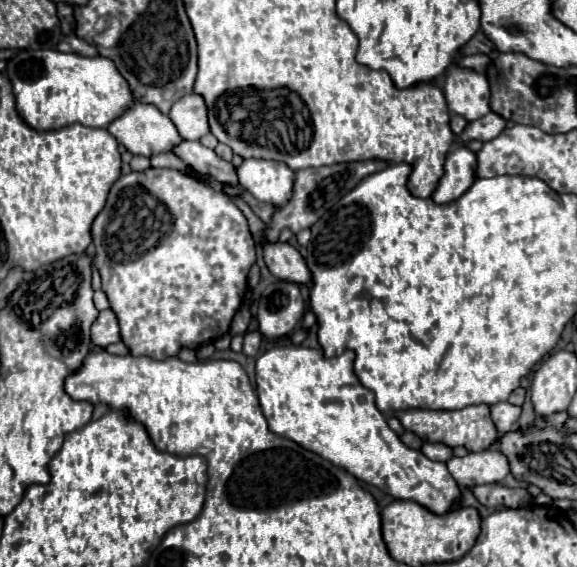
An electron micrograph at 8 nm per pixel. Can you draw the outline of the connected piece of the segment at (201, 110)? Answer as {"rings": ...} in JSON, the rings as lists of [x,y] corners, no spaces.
{"rings":[[[188,93],[186,97],[178,99],[170,109],[170,119],[186,141],[196,141],[210,133],[208,109],[198,93]]]}

